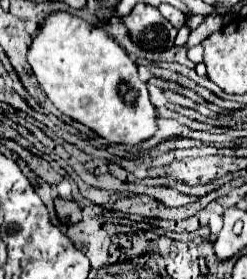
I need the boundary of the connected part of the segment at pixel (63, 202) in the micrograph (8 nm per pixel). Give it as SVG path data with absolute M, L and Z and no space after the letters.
M57 197L55 199L55 209L57 209L57 215L59 215L61 221L67 221L67 223L81 221L81 207L75 201L67 201L67 199Z

